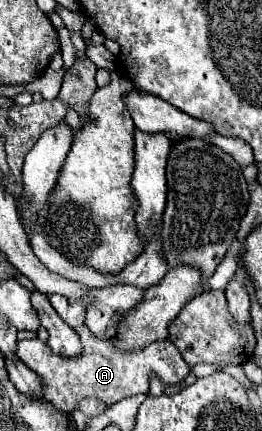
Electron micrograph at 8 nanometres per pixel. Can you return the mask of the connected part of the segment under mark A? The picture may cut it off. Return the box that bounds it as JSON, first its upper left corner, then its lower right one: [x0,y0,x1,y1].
[17,326,191,414]

